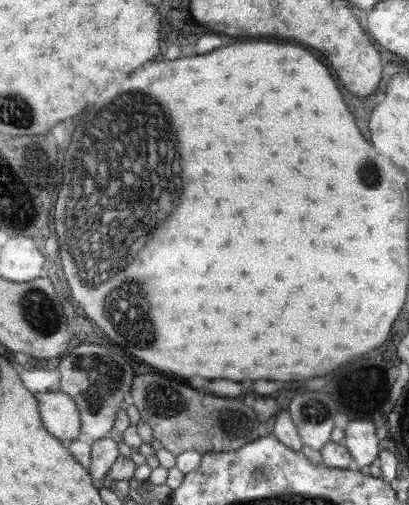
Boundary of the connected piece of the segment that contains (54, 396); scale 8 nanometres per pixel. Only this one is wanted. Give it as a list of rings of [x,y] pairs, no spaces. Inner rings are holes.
[[[55,388],[35,394],[40,407],[42,422],[45,428],[56,438],[62,439],[66,446],[81,433],[81,412],[77,402],[69,394]]]

